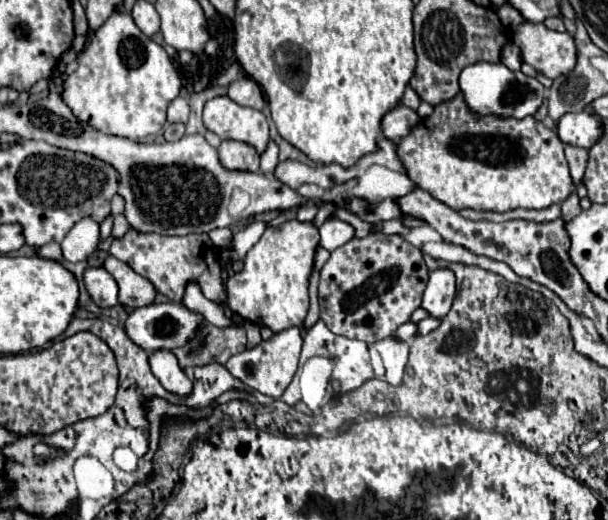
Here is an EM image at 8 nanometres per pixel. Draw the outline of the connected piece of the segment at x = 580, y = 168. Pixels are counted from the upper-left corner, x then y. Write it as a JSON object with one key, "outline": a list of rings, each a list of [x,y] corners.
{"outline":[[[565,145],[565,159],[569,163],[569,171],[571,171],[571,179],[577,185],[581,185],[581,179],[583,179],[583,173],[585,173],[585,167],[587,167],[587,159],[589,159],[589,153],[581,147],[573,147],[573,145]]]}

